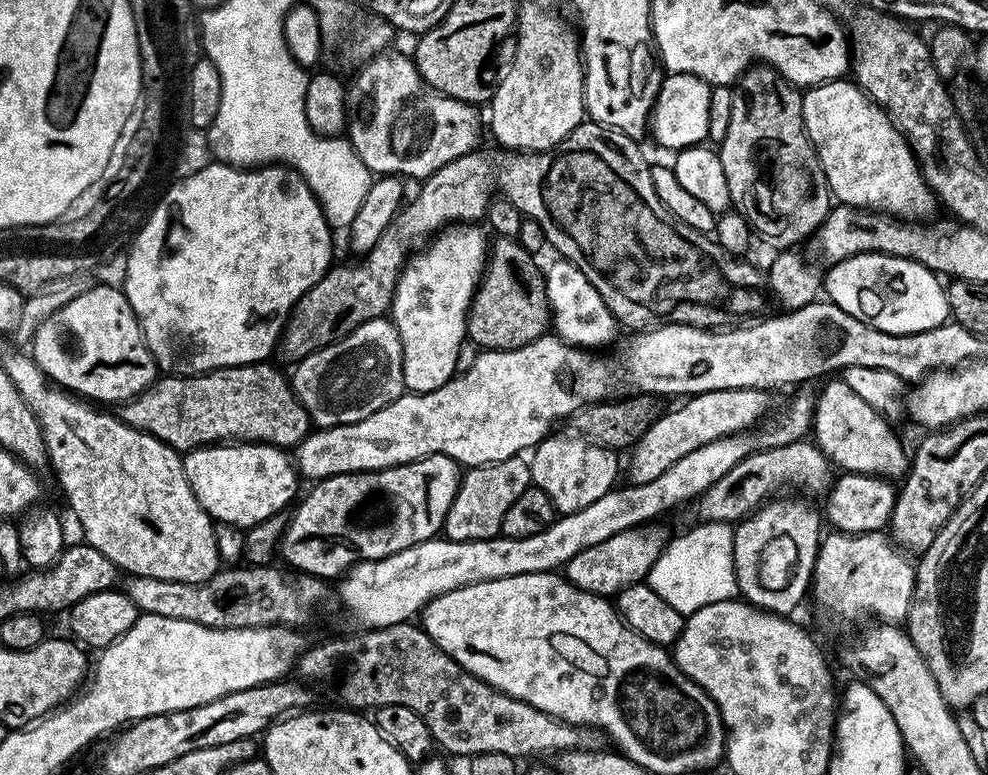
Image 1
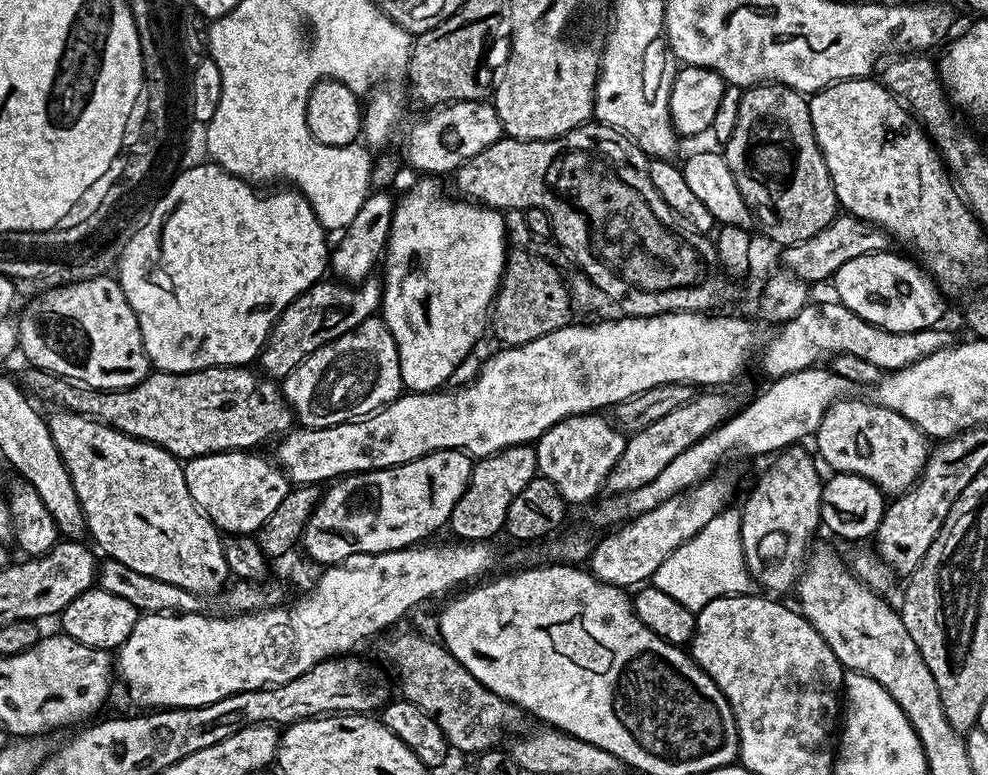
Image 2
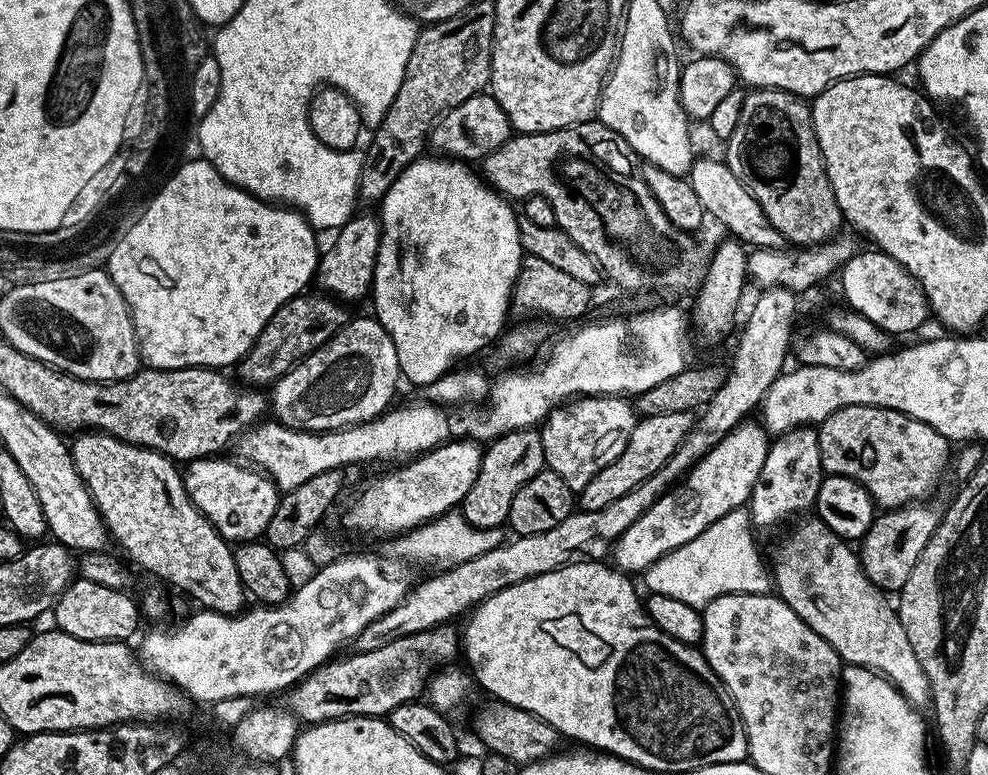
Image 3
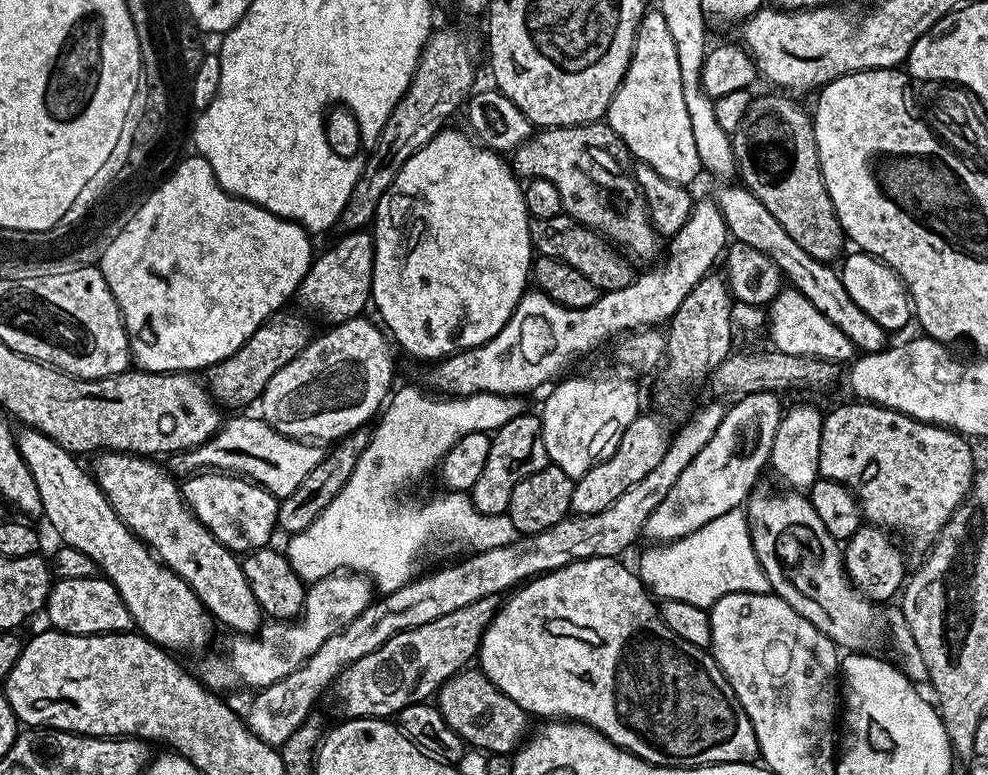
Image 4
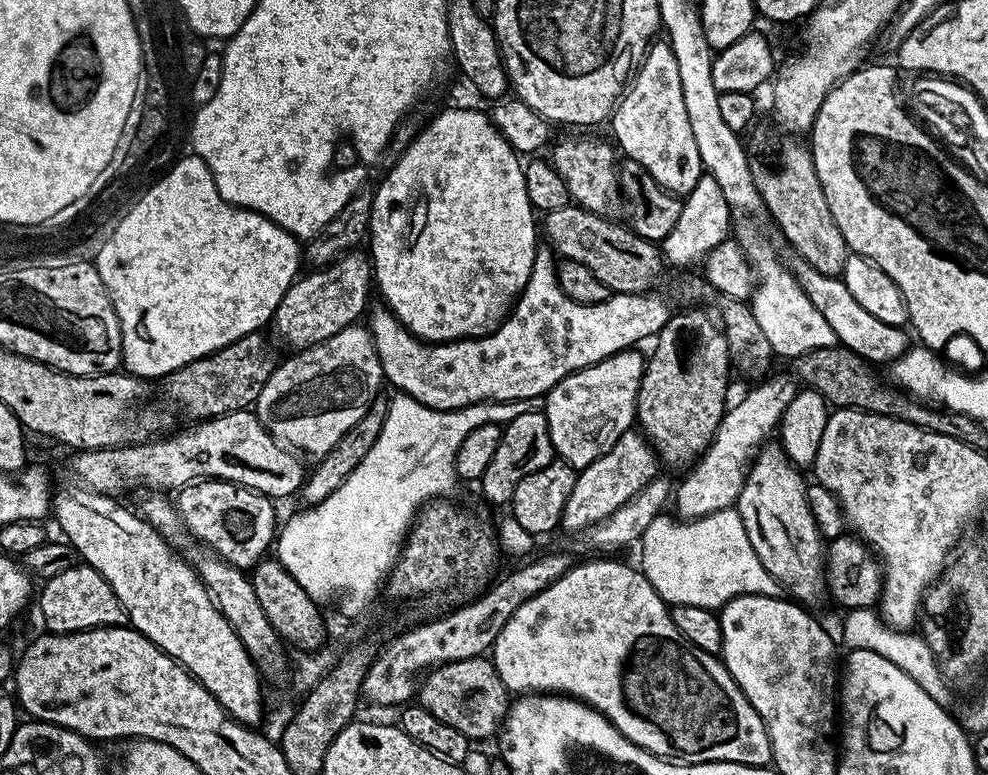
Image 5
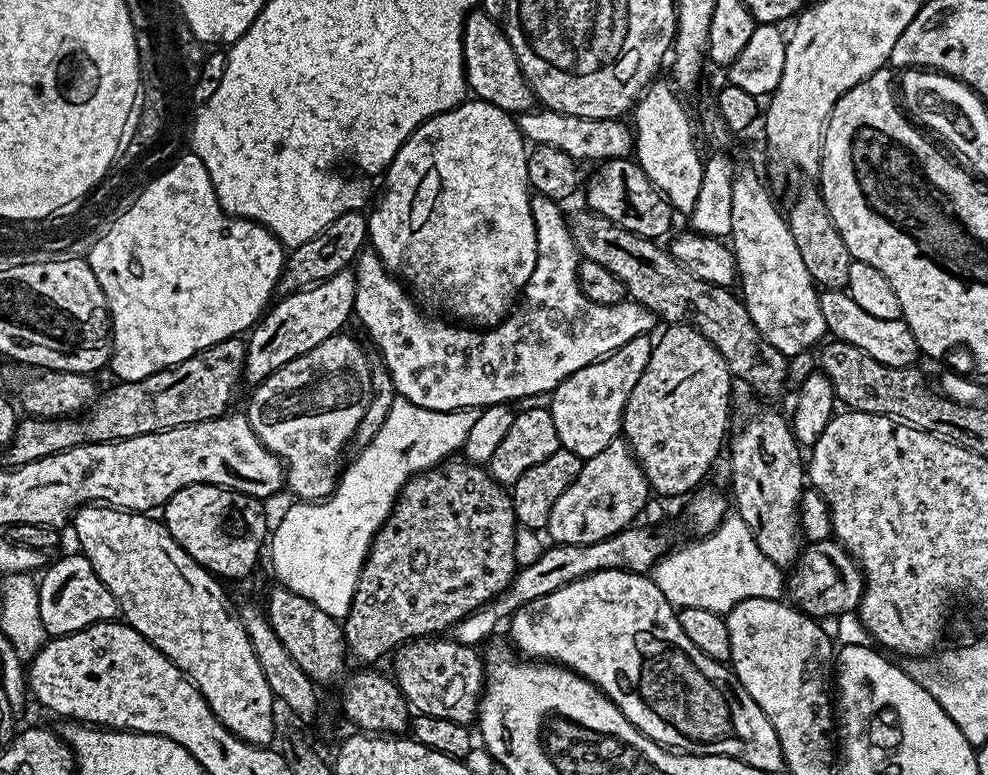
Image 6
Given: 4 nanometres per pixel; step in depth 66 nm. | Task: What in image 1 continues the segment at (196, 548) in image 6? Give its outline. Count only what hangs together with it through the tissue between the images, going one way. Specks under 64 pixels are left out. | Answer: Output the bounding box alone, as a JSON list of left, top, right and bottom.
[183,442,298,530]

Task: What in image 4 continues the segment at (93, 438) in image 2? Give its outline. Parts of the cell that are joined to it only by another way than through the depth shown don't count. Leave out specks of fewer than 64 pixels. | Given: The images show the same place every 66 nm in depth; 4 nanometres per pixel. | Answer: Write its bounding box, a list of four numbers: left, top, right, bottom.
[95,451,262,634]

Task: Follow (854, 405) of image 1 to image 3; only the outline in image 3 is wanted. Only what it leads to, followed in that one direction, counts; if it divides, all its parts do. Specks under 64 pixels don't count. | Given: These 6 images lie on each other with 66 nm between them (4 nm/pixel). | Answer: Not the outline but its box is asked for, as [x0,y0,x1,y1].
[818,406,950,509]

